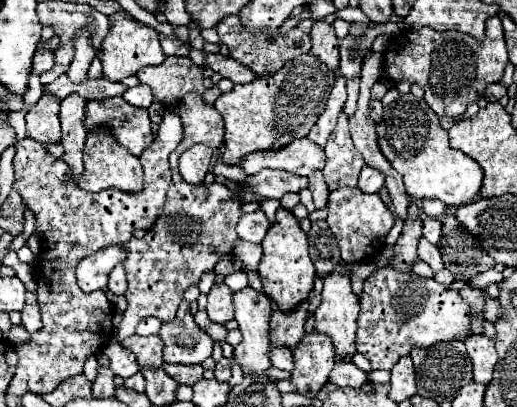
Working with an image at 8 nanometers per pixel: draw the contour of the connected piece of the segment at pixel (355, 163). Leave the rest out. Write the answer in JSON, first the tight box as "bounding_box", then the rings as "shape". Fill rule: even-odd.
{"bounding_box":[323,111,365,191],"shape":[[[341,111],[337,127],[329,135],[329,141],[325,145],[325,155],[327,161],[323,167],[323,177],[329,189],[335,191],[341,187],[357,187],[357,177],[365,161],[353,147],[345,111]]]}

